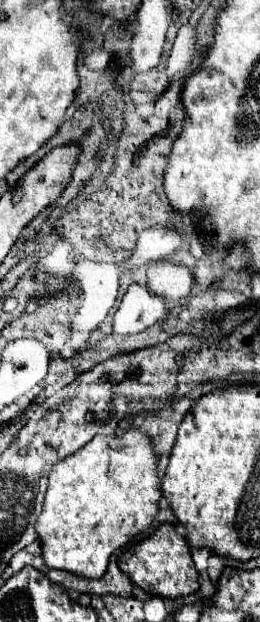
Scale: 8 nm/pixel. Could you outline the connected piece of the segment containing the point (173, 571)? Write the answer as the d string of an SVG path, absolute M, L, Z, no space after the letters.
M168 522L160 524L158 530L150 538L144 538L130 552L126 552L126 556L122 556L120 568L122 568L122 572L128 574L128 578L138 588L142 588L144 592L148 592L152 596L174 600L174 598L188 596L188 594L194 594L200 590L198 570L194 566L190 546L188 546L186 538L176 534L174 526Z

